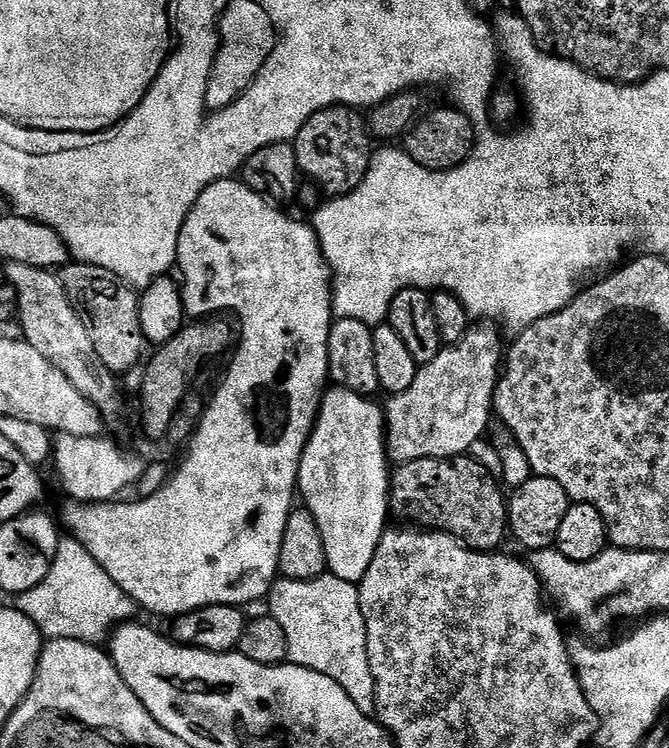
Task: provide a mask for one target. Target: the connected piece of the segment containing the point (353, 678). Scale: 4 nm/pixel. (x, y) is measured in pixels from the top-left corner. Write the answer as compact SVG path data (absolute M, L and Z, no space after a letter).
M331 574L319 576L317 580L280 578L268 593L267 604L267 611L286 634L288 660L306 670L326 674L326 678L334 678L362 714L375 717L376 687L374 674L370 674L359 587Z

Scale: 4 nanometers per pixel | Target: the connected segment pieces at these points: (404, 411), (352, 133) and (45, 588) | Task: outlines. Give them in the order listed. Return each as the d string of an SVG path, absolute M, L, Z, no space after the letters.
M472 326L457 344L441 347L434 362L423 365L414 378L414 386L391 397L384 408L388 459L399 466L422 458L450 458L471 453L472 447L484 436L488 419L494 416L496 385L502 375L500 336L492 326Z
M336 104L333 108L326 110L318 110L318 114L314 114L310 118L310 122L306 122L306 126L302 126L302 130L295 138L294 147L296 149L296 157L298 158L298 169L309 176L307 178L316 188L319 189L325 197L338 197L349 195L356 187L362 183L367 176L368 167L371 165L371 158L374 151L374 140L370 135L369 125L366 123L359 111L355 108L347 108L345 104Z
M61 546L46 578L37 588L19 593L14 606L38 626L40 635L48 640L70 638L99 645L111 637L114 629L133 619L138 606L124 593L122 586L98 566L90 550L79 546Z

